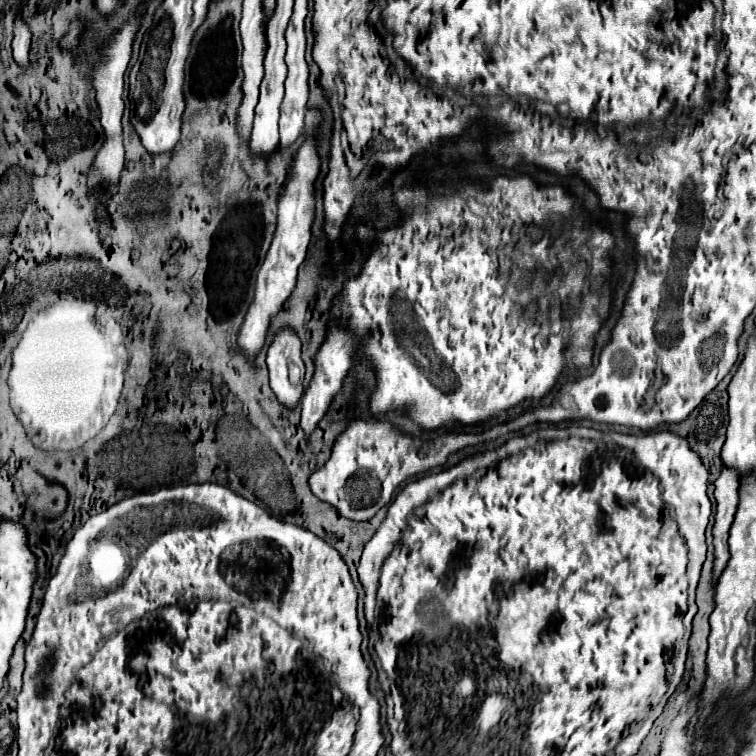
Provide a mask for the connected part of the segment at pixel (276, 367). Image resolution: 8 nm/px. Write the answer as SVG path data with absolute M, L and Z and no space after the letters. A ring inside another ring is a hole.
M282 326L268 348L268 370L270 370L270 388L284 406L296 406L302 398L302 380L304 380L304 362L300 358L300 336L292 326Z

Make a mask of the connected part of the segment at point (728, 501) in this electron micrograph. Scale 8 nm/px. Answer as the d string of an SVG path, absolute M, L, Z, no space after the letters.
M722 470L714 482L716 490L716 524L714 524L714 578L720 576L728 562L728 530L738 506L738 482L732 470Z

